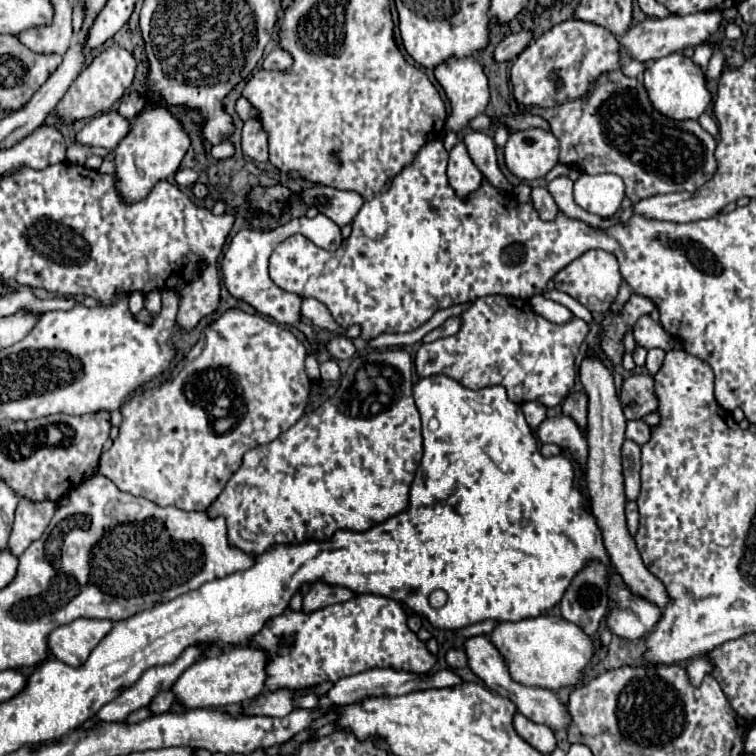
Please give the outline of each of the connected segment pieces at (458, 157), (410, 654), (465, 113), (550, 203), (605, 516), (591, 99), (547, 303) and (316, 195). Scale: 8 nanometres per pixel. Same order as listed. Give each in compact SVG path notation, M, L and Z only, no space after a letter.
M460 141L452 151L450 151L450 161L448 161L448 181L456 195L464 201L468 195L480 189L482 185L482 173L474 165L474 161L468 155L466 145Z
M356 595L346 603L336 603L324 607L316 613L302 613L286 609L280 617L274 617L264 625L264 629L252 639L260 649L266 649L270 655L268 663L268 681L266 689L278 687L308 687L320 685L324 681L338 681L342 677L350 677L374 667L392 667L392 669L408 669L412 673L430 673L436 657L426 649L426 645L408 629L404 607L388 597L380 595Z
M450 57L444 63L436 65L434 69L434 77L436 81L442 85L450 107L452 107L452 115L446 119L446 131L460 131L468 125L470 119L474 119L478 113L484 111L484 107L488 105L488 79L484 75L482 65L474 59L474 57Z
M544 187L532 189L530 203L532 203L532 207L536 209L536 213L540 215L540 219L544 219L544 221L554 221L554 219L556 219L558 207L556 207L552 195L548 193L548 189L544 189Z
M588 349L582 365L580 365L580 381L588 393L588 463L586 463L586 487L588 487L588 499L590 499L590 509L600 525L602 537L606 551L610 555L612 567L616 573L624 577L624 583L642 597L648 597L652 603L660 605L660 609L666 607L670 601L664 585L646 569L646 565L640 559L640 553L636 549L634 537L630 535L626 527L626 515L624 515L624 505L626 505L626 495L624 495L624 477L622 477L622 457L620 449L624 443L624 433L626 433L626 417L620 405L620 399L616 395L614 387L614 377L606 363L592 351Z
M622 69L602 73L594 83L590 83L584 97L576 101L566 101L556 107L526 107L518 103L518 111L532 113L550 123L550 131L560 141L560 161L562 165L576 167L582 173L614 173L624 179L626 197L636 203L658 193L694 193L706 181L710 181L718 169L714 151L716 139L702 129L698 121L674 121L654 109L648 99L648 91L642 81L626 77Z
M544 295L532 297L530 303L532 303L532 307L534 307L534 311L536 311L538 315L546 317L546 319L552 321L552 323L568 323L568 321L572 319L572 313L570 313L564 305L556 303L556 301L552 301L552 299L546 299Z
M324 185L302 189L300 199L306 207L316 207L322 215L330 217L340 227L348 225L364 203L364 199L358 193L340 191L340 189L332 189Z

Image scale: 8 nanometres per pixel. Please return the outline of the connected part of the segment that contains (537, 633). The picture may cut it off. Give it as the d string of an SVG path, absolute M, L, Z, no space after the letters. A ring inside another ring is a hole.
M540 615L516 623L502 621L490 633L490 641L500 651L514 681L522 685L544 687L550 691L576 685L582 677L582 669L594 655L594 647L588 635L584 635L580 627L554 615Z

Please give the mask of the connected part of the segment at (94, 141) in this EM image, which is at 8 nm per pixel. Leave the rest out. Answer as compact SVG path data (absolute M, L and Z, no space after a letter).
M110 111L100 115L100 121L96 117L84 125L84 129L76 135L76 143L80 145L90 145L90 147L104 147L104 149L114 149L120 139L128 133L130 121L122 119L118 111Z

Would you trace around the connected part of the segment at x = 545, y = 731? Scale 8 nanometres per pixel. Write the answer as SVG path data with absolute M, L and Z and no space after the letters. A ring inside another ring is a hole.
M516 713L514 715L514 729L526 743L530 743L542 755L550 755L556 749L556 737L554 737L552 729L546 725L538 725L538 723L526 719L524 715Z

